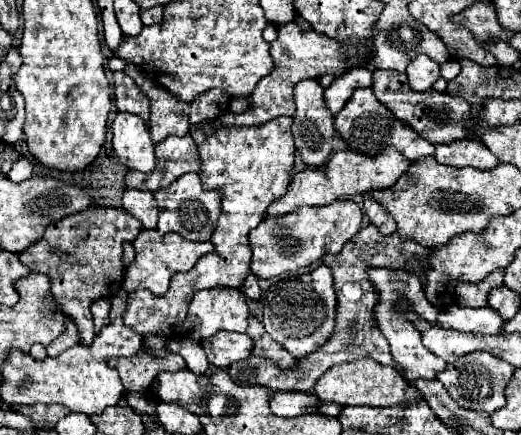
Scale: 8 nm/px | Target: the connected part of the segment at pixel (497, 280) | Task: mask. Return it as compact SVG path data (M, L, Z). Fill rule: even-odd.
M495 270L489 278L485 278L479 284L467 284L461 282L457 286L457 296L459 296L459 304L461 306L471 306L471 308L483 308L487 306L487 296L493 288L503 286L503 270Z

